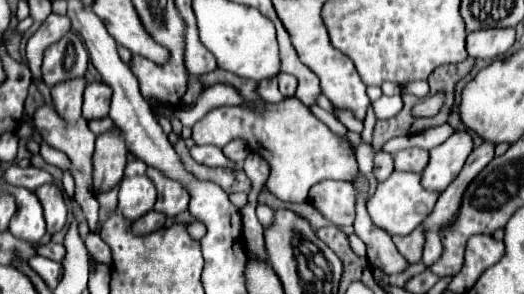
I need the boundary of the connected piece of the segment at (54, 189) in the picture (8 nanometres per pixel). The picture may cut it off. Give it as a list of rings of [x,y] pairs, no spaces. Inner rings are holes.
[[[41,186],[35,190],[37,198],[41,200],[43,206],[43,214],[45,214],[45,222],[47,222],[47,232],[53,236],[55,232],[59,232],[65,224],[67,224],[67,202],[65,202],[65,194],[59,186]]]

